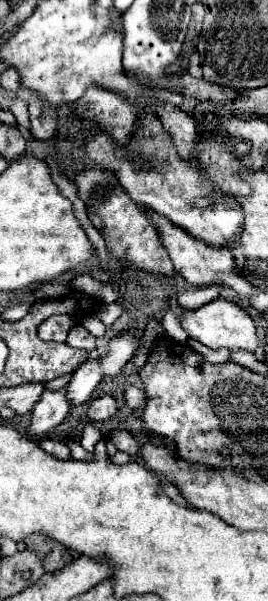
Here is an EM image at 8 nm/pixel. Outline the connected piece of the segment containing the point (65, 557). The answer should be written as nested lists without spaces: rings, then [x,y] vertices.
[[[32,534],[24,540],[26,549],[37,551],[40,555],[43,555],[43,561],[45,561],[45,569],[61,569],[63,565],[67,565],[71,561],[71,555],[69,551],[59,543],[59,541],[53,541],[49,537],[45,537],[42,534]]]

